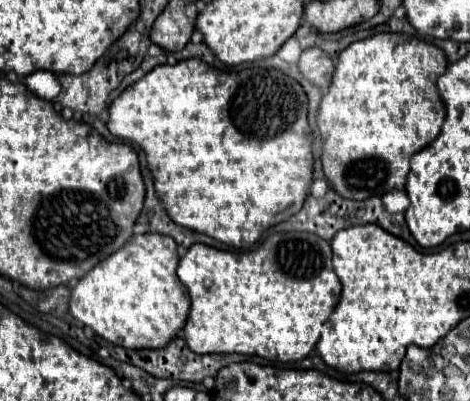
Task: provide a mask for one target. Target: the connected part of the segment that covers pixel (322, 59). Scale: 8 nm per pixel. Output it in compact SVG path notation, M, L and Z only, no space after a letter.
M307 48L299 58L299 68L305 74L305 78L315 82L325 92L335 72L335 60L321 48Z

